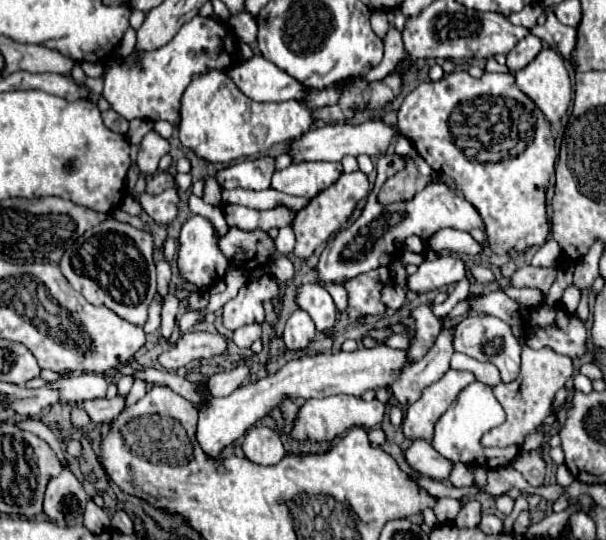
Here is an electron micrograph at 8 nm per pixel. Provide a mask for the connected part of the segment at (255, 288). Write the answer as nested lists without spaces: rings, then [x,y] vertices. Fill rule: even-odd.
[[[263,275],[257,281],[247,281],[239,293],[225,303],[223,307],[223,325],[231,331],[249,325],[249,323],[263,323],[265,309],[263,309],[263,295],[261,293],[279,293],[279,285],[271,275]]]

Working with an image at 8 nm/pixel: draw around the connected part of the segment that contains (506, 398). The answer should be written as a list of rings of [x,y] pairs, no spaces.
[[[523,347],[523,363],[521,363],[521,373],[517,383],[519,385],[509,385],[509,383],[499,383],[493,387],[493,395],[501,403],[507,419],[499,427],[491,429],[481,437],[483,447],[509,447],[517,445],[521,447],[525,437],[535,433],[537,427],[543,423],[543,419],[549,415],[555,393],[565,385],[565,381],[573,373],[573,363],[567,355],[559,355],[549,347],[543,349],[531,349]]]

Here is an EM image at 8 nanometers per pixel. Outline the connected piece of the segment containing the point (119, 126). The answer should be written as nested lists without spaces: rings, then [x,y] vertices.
[[[111,109],[101,111],[101,119],[103,119],[105,127],[107,127],[107,129],[111,129],[111,131],[127,133],[127,129],[129,129],[129,123],[127,123],[121,115],[115,115],[115,111],[111,111]]]

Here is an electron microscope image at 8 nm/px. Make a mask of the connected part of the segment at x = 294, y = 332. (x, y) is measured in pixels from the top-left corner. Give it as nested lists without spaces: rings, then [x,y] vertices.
[[[297,309],[285,323],[285,333],[283,333],[283,341],[287,345],[287,349],[305,349],[307,343],[315,337],[315,323],[309,317],[307,311]]]

